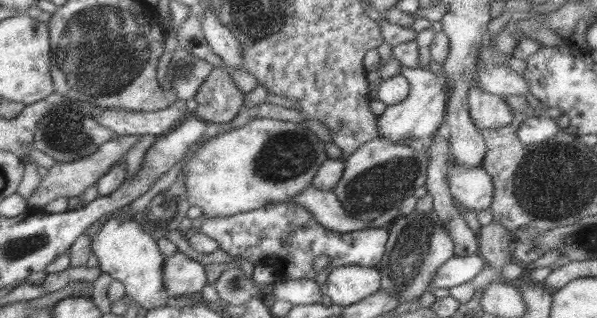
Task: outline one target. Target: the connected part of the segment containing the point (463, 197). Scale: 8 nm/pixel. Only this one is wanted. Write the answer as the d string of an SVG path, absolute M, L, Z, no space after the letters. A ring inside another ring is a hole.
M458 165L452 166L452 169L448 171L447 186L453 199L456 199L456 201L471 210L478 211L488 208L493 198L491 177L488 176L481 167L462 169L462 167L458 167Z

